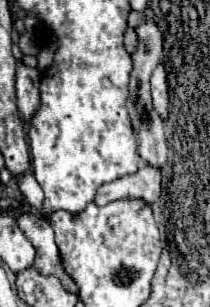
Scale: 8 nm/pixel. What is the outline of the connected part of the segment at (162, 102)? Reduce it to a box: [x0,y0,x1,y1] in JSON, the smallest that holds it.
[150,64,168,118]

